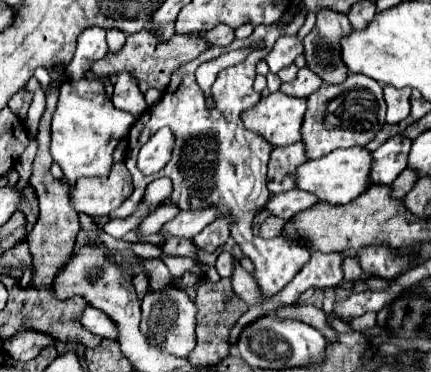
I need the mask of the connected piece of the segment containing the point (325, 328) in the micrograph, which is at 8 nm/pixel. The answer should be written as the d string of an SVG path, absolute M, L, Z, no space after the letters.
M295 304L295 306L281 306L273 314L279 316L279 318L295 318L295 320L301 320L301 322L305 322L305 324L315 326L317 330L321 330L327 340L331 340L331 342L337 340L337 334L327 324L325 312L321 308L315 308L311 304Z

